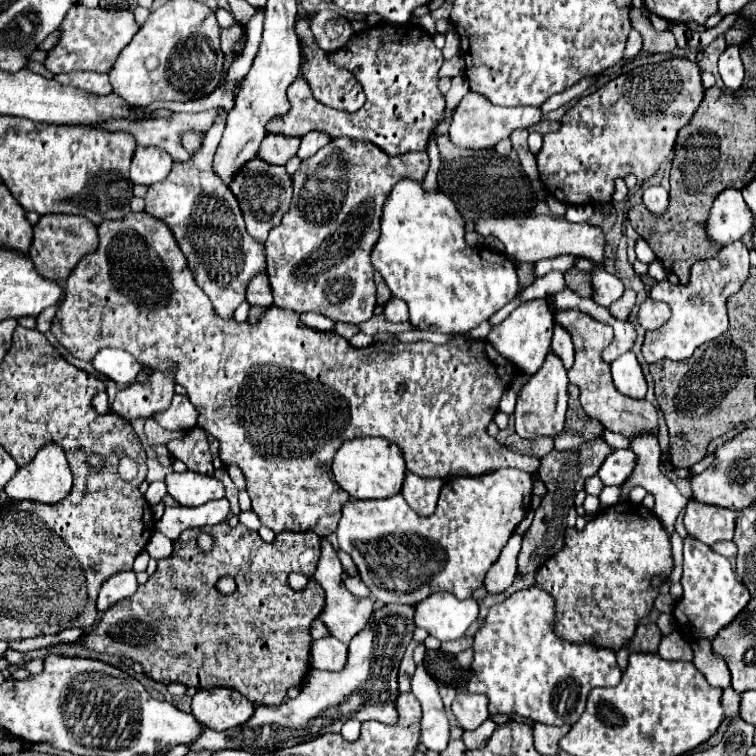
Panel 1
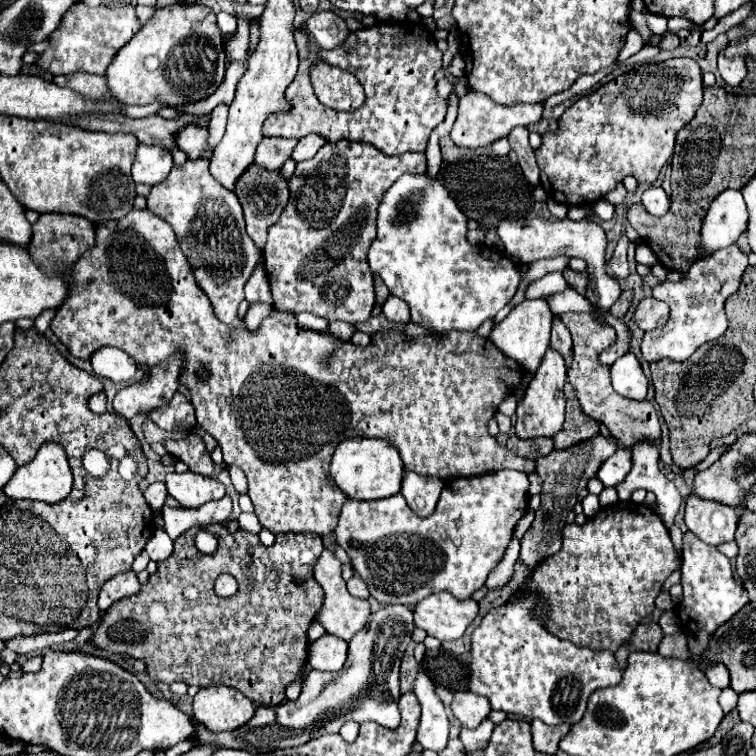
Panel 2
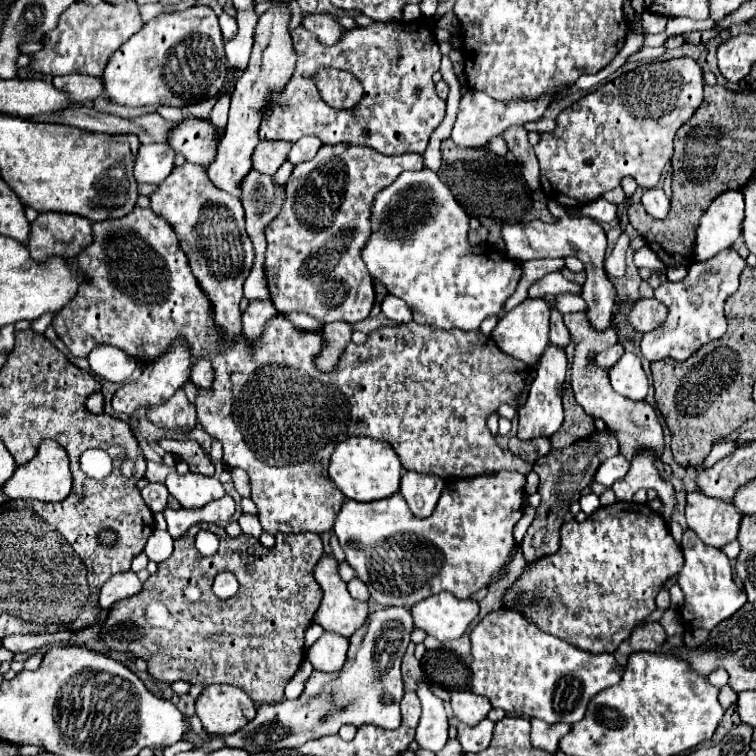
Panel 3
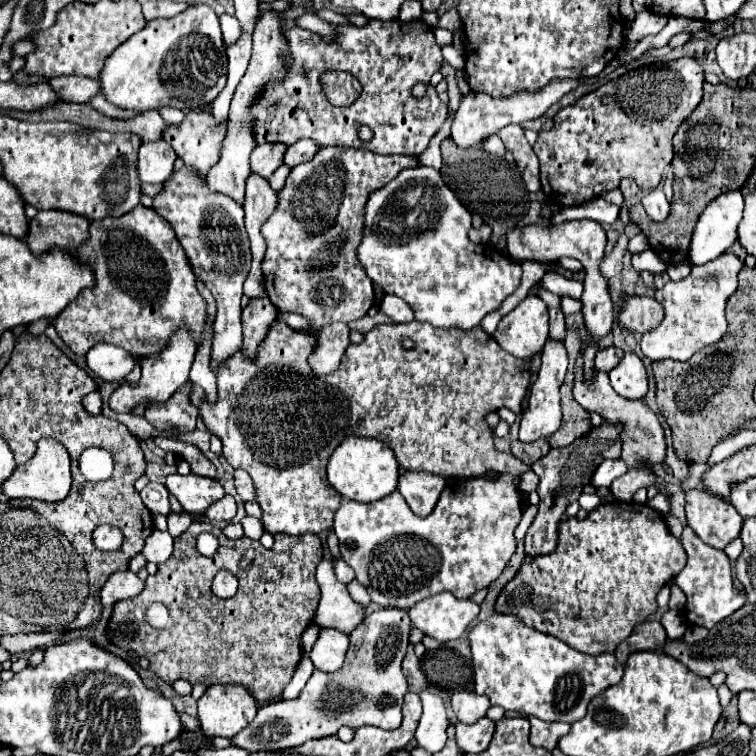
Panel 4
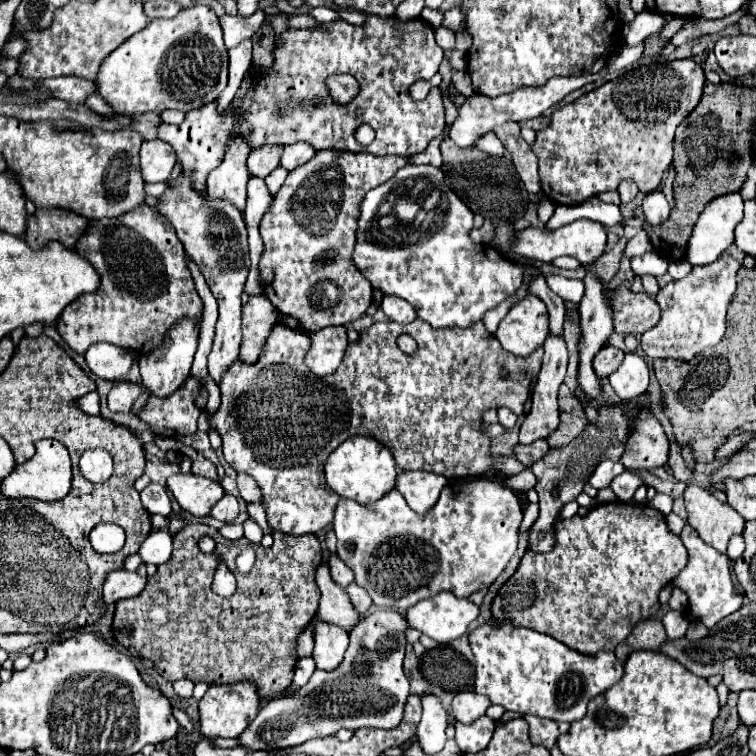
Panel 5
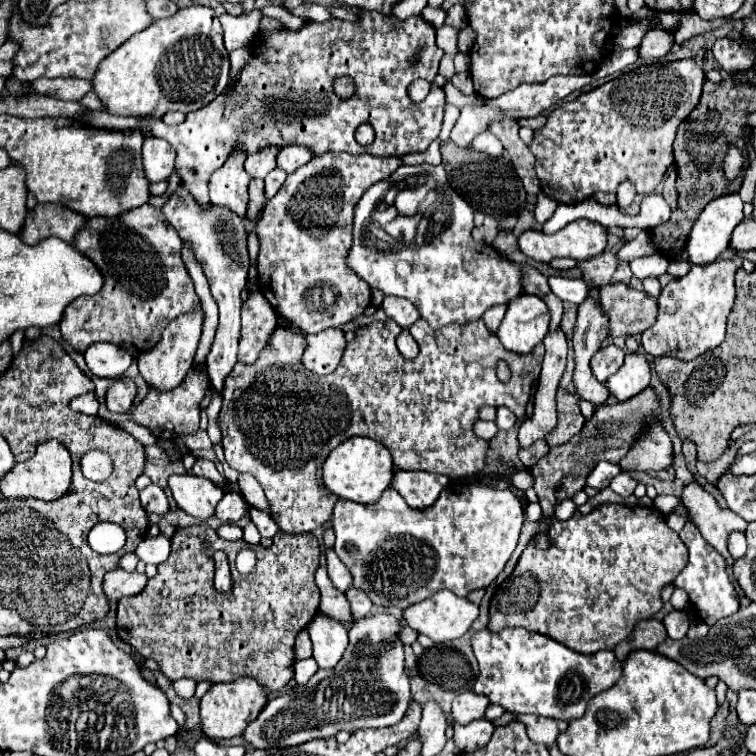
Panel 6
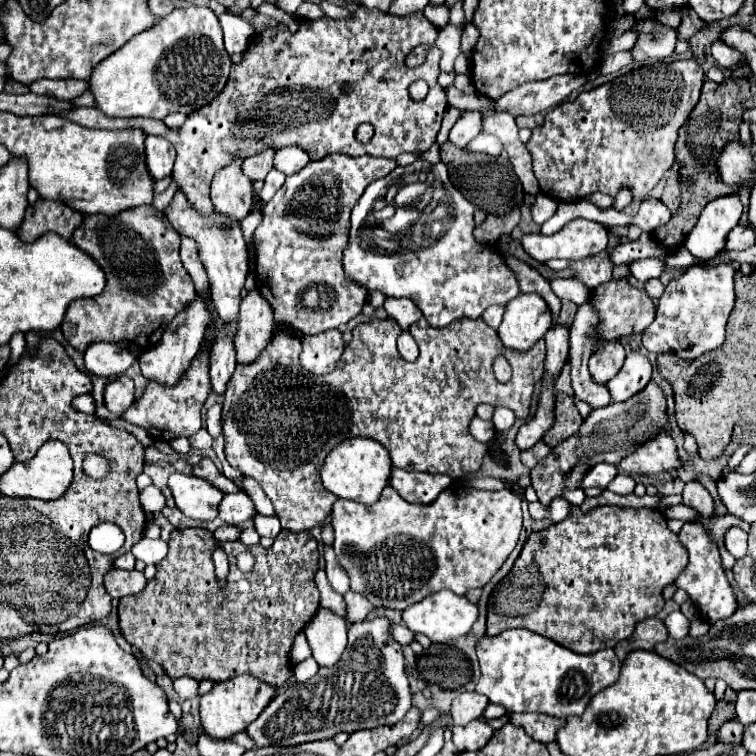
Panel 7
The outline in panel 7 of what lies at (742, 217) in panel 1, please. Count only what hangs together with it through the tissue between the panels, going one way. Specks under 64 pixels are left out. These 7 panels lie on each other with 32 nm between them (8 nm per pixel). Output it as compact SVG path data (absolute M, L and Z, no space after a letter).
M728 194L712 200L702 210L684 246L702 260L718 256L724 250L724 240L728 232L738 224L740 216L742 216L742 204L738 194Z

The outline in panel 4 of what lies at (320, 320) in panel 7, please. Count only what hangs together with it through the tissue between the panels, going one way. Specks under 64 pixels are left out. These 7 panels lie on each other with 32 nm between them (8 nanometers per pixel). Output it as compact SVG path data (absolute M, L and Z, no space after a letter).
M320 148L310 162L292 168L284 188L280 190L280 204L276 206L276 212L268 216L262 228L262 236L268 246L262 260L264 286L270 302L280 312L304 316L314 332L324 324L352 322L366 316L374 300L374 288L364 268L356 260L356 248L362 236L364 202L372 190L382 188L400 170L410 166L418 166L414 156L380 156L368 150Z

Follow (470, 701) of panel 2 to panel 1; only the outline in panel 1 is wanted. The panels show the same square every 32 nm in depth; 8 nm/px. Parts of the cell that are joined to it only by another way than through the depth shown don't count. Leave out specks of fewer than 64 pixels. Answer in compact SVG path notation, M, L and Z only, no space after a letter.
M468 690L458 692L452 702L452 712L464 730L474 730L490 716L488 698L484 698L480 694L472 694Z

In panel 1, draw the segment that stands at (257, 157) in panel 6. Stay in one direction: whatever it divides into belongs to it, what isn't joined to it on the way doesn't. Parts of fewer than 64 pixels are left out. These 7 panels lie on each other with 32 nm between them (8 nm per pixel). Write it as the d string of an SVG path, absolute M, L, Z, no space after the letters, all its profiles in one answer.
M266 136L260 144L260 152L256 156L260 156L260 160L264 160L266 164L280 164L284 166L298 150L300 138L292 138L292 136Z

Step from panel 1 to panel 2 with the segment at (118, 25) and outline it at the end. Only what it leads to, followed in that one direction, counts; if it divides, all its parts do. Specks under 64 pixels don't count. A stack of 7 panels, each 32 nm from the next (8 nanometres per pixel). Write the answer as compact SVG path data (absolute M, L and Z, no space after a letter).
M76 2L60 20L60 26L50 34L50 48L40 54L34 62L38 68L50 74L72 74L72 72L92 72L104 74L114 54L142 28L136 6L122 4L118 8L98 6L88 8L82 2Z

